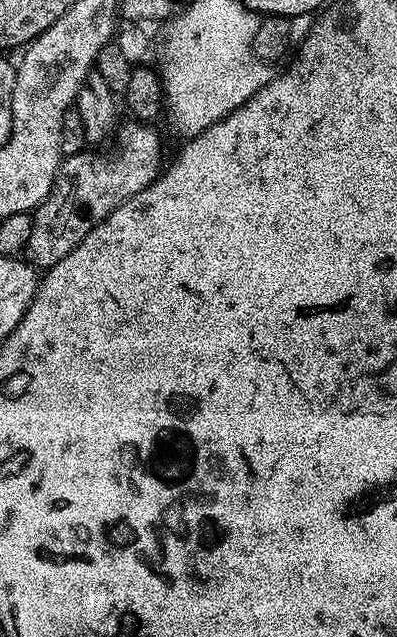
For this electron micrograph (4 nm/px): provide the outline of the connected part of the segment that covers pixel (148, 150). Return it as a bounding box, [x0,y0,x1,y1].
[24,120,163,262]

